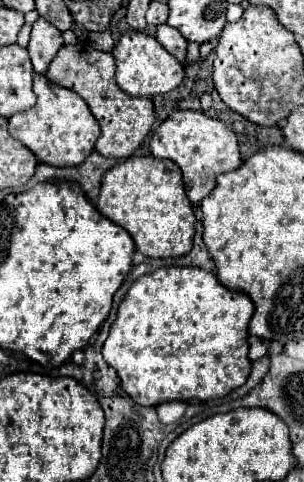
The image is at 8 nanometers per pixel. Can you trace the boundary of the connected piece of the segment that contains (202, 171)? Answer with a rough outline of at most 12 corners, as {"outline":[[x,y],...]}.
{"outline":[[201,111],[171,113],[151,155],[183,171],[199,205],[243,159],[235,133]]}

